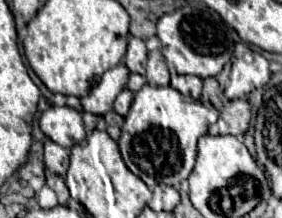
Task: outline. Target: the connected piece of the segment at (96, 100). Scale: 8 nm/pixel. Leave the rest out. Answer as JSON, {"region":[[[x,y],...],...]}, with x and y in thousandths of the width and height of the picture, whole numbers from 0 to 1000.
{"region":[[[440,284],[376,321],[355,349],[355,367],[319,404],[319,422],[291,450],[298,505],[348,532],[369,532],[376,514],[390,514],[411,440],[447,404],[454,349],[461,349],[461,321],[447,321]]]}

